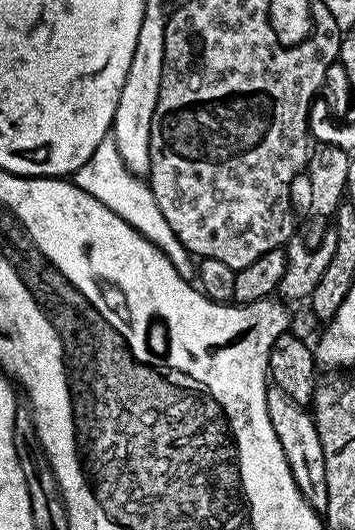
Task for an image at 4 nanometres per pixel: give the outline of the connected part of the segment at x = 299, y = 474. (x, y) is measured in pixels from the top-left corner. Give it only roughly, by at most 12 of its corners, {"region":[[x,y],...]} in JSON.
{"region":[[267,389],[267,416],[307,504],[327,508],[327,468],[312,413]]}

